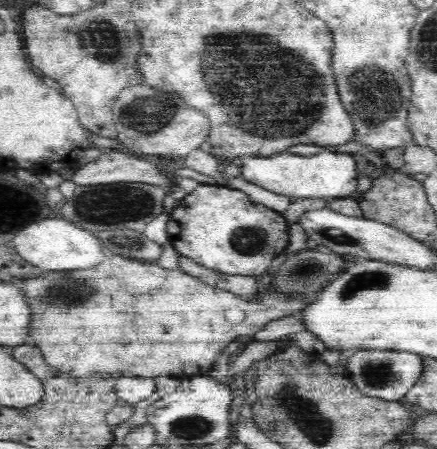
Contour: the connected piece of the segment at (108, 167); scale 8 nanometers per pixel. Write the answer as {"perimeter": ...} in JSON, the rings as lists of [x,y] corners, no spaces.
{"perimeter":[[[118,149],[103,150],[96,160],[79,166],[72,174],[71,180],[76,186],[135,180],[159,184],[167,191],[175,188],[168,184],[166,176],[162,175],[158,160]]]}

